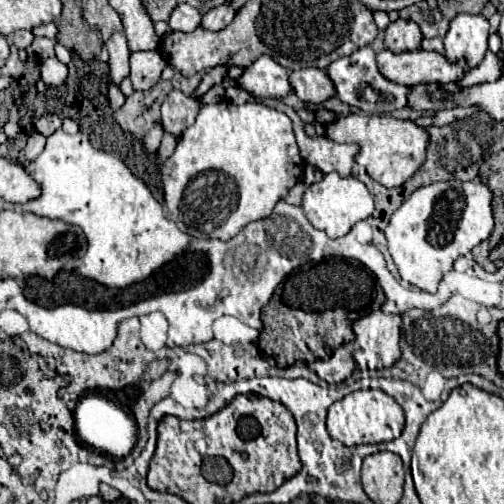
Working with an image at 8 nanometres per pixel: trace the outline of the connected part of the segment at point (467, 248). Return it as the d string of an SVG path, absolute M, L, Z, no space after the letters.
M450 180L450 182L434 182L428 186L418 188L394 214L390 224L386 226L386 240L388 240L388 252L394 258L394 264L400 272L400 278L428 294L434 294L440 280L444 278L446 272L452 270L452 264L458 256L464 256L472 252L474 246L484 242L494 228L494 218L492 218L492 192L486 184L480 180L472 182L460 182L460 180Z

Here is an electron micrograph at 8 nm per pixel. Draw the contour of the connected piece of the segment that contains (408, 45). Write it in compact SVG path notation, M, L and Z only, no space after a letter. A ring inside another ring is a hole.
M398 18L396 22L392 22L386 28L384 44L392 52L412 52L412 50L420 50L420 44L422 44L420 26L416 22L412 22L412 20Z

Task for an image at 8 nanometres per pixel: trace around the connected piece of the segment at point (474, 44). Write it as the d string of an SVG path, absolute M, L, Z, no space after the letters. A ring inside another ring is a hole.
M458 14L450 22L450 30L444 36L444 58L448 62L466 60L464 70L478 66L488 50L488 20L484 16Z

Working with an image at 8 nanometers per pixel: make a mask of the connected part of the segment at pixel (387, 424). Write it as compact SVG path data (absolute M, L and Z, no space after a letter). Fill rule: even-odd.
M356 390L328 408L328 432L344 446L378 444L400 436L404 428L402 406L382 390Z

